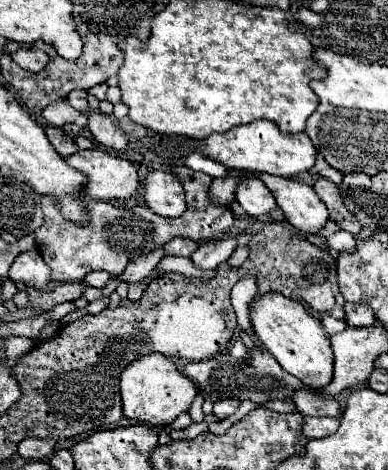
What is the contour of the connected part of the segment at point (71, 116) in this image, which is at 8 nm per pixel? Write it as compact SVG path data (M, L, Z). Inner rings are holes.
M59 99L59 101L53 101L51 105L47 105L41 115L53 127L63 127L65 123L79 123L81 127L87 125L87 117L83 113L79 113L77 109L73 109L69 105L69 101L65 101L65 99Z

